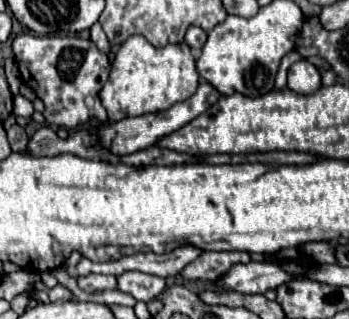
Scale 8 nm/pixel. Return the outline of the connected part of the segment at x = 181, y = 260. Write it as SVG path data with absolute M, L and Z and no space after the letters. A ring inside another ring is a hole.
M183 246L181 250L173 250L169 254L139 252L139 254L123 256L119 260L111 260L111 262L93 262L89 258L81 258L81 262L77 264L77 276L87 276L87 274L121 276L123 272L139 270L139 272L145 272L145 274L167 278L167 276L179 274L199 254L201 254L201 250L197 250L195 246Z

